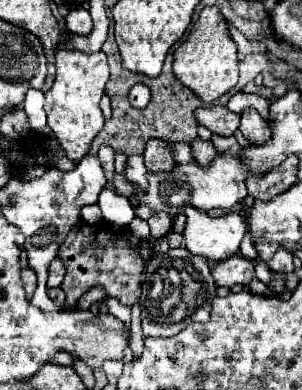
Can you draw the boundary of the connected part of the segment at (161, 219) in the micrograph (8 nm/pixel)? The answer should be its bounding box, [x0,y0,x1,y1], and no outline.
[149,214,173,238]

